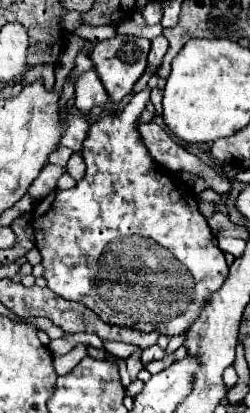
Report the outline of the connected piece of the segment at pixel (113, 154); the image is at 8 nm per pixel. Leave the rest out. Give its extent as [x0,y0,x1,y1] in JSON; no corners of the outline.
[32,89,228,335]

